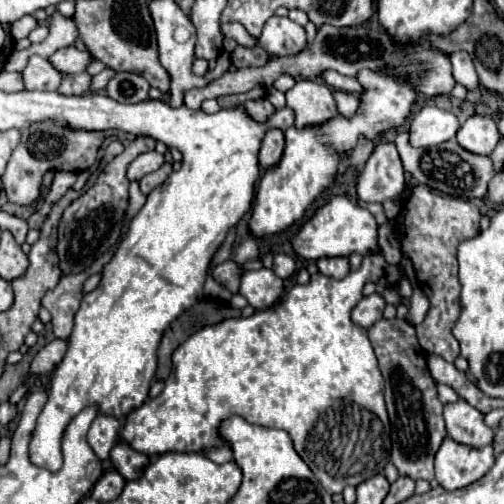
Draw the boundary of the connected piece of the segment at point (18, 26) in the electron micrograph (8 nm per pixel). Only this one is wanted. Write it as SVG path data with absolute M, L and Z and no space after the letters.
M26 15L26 17L22 17L22 19L18 19L18 21L12 23L10 33L12 33L14 39L24 39L24 37L28 37L28 33L30 33L36 25L38 25L38 21L36 21L32 15Z

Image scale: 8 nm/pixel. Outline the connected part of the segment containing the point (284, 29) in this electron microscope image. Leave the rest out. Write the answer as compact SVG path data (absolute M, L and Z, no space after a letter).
M272 15L266 21L258 43L270 55L294 55L306 45L306 31L302 25L294 23L288 17Z

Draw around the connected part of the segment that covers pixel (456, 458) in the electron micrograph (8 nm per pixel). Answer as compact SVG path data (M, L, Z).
M446 437L436 453L436 481L448 489L462 489L478 481L494 465L492 445L474 449Z

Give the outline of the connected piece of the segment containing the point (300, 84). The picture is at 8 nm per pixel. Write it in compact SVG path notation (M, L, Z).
M300 79L286 91L288 107L296 113L296 127L316 127L338 117L336 101L330 87L322 79Z

